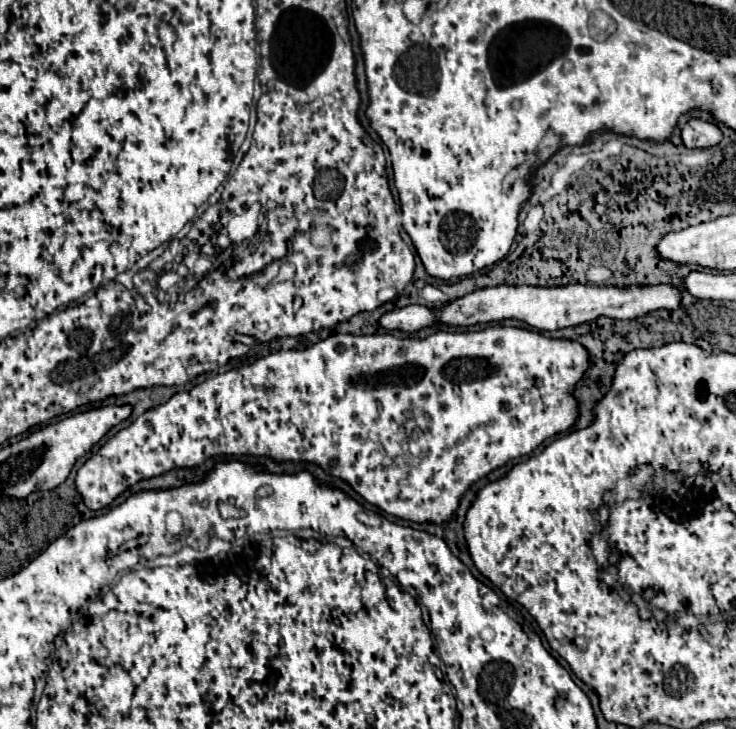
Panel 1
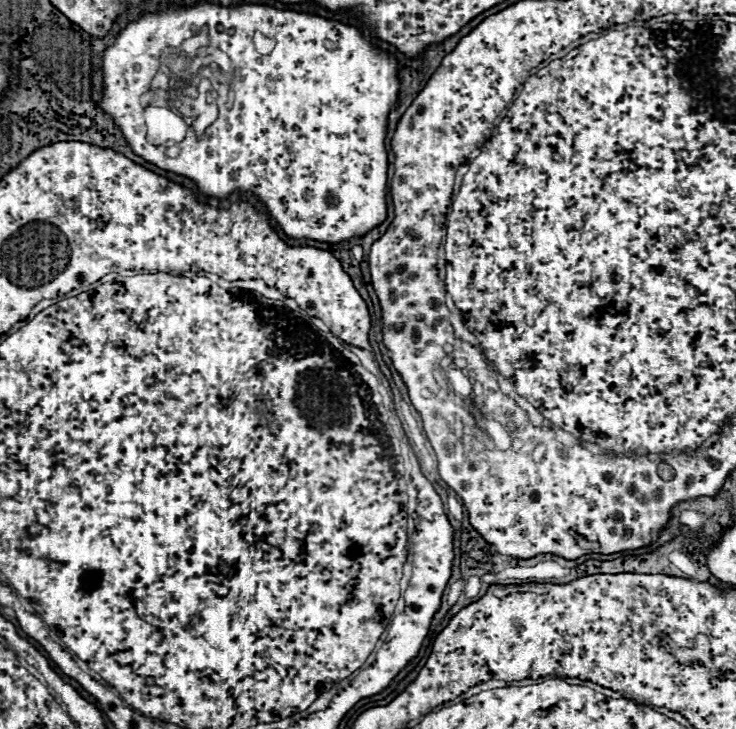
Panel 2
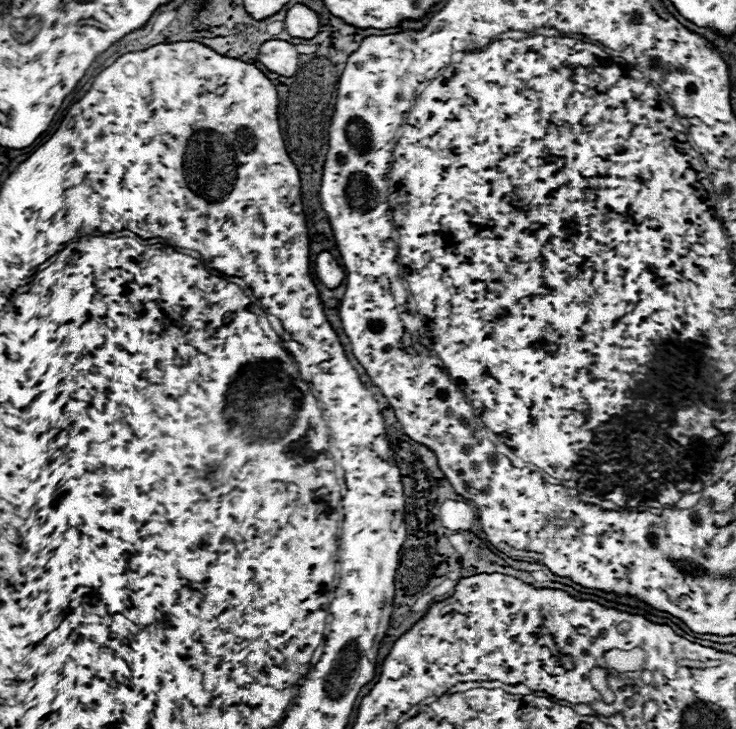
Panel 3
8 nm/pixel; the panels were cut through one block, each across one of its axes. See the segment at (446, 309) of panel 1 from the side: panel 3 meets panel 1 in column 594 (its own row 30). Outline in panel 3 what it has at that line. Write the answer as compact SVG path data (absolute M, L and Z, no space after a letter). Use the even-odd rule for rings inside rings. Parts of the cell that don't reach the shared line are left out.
M296 4L286 12L286 30L292 38L304 38L310 40L312 36L316 36L316 32L320 30L320 22L316 12L312 12L308 6L304 4Z

